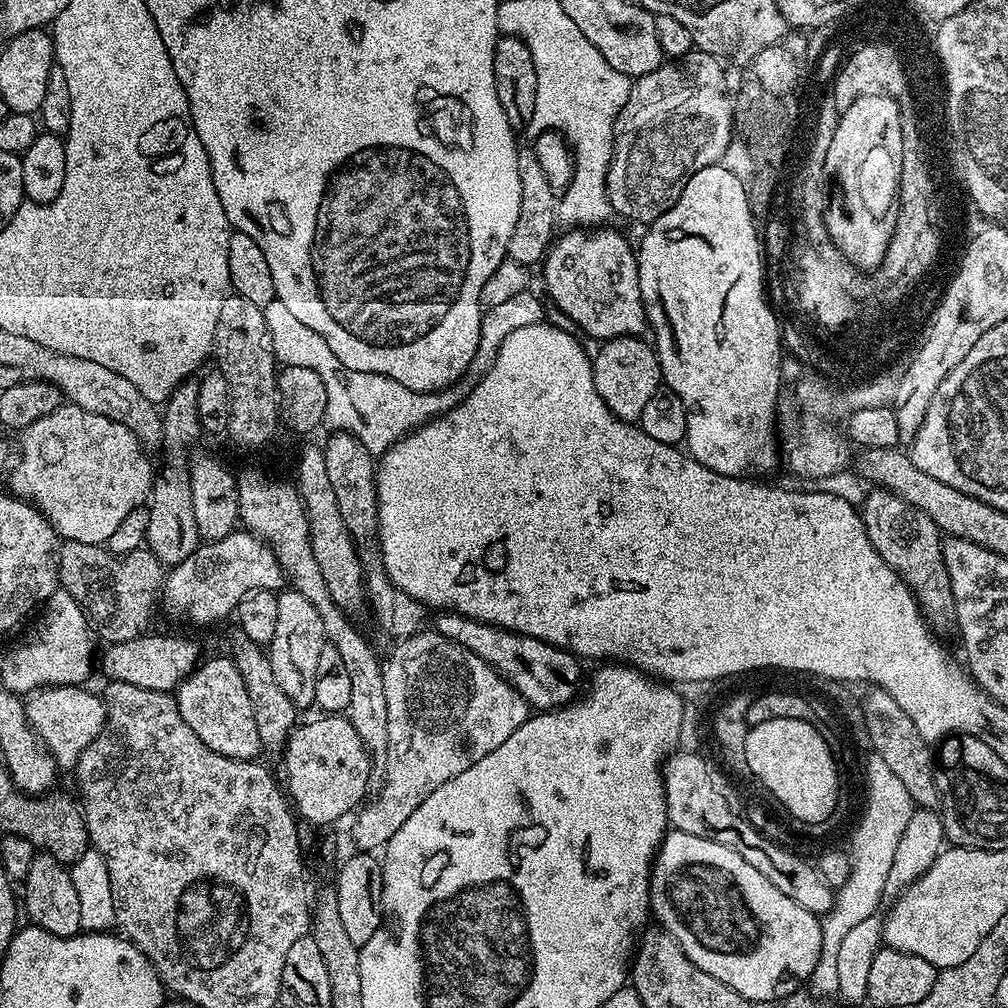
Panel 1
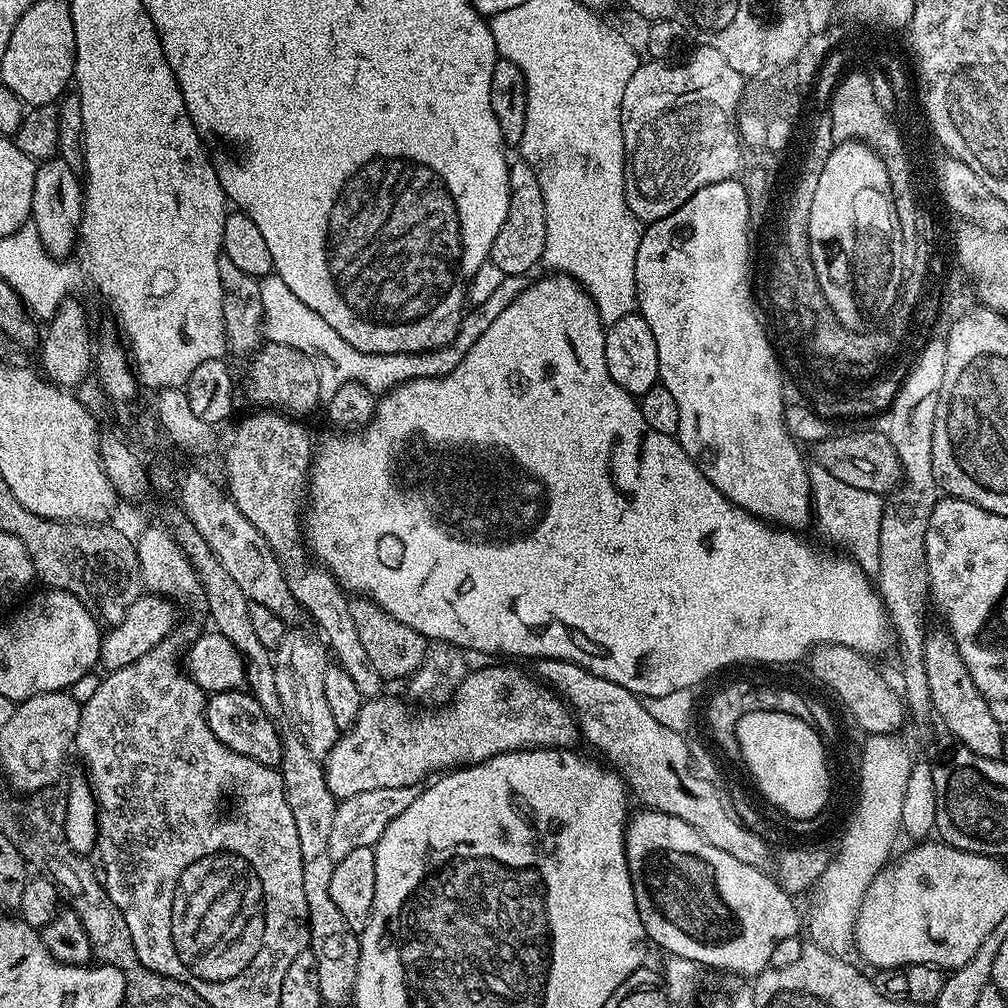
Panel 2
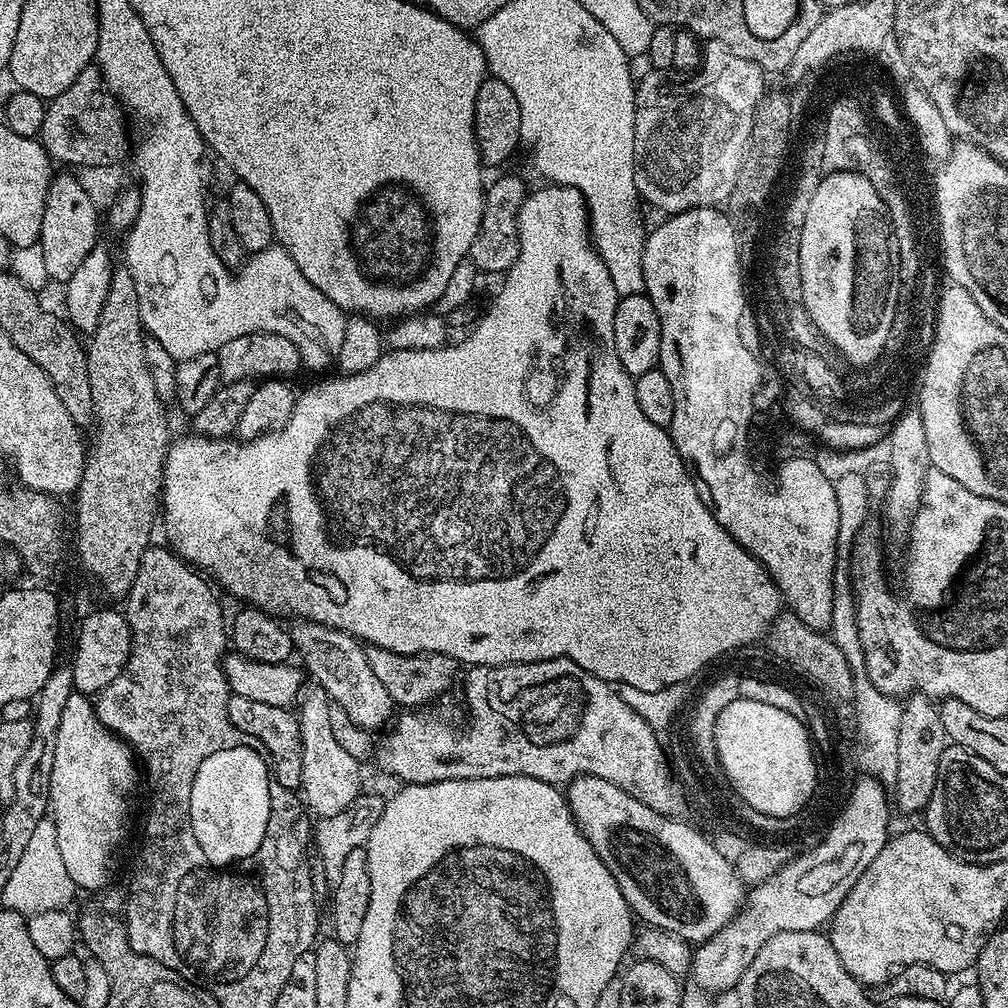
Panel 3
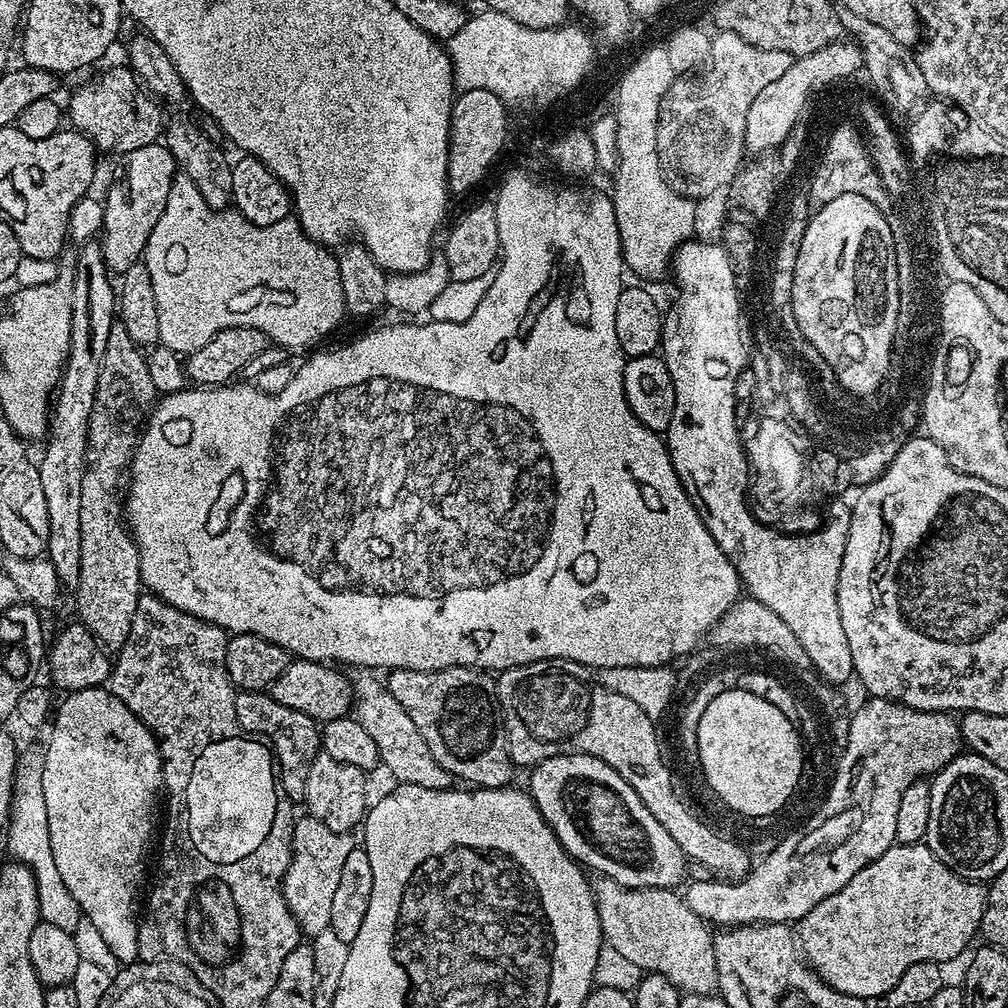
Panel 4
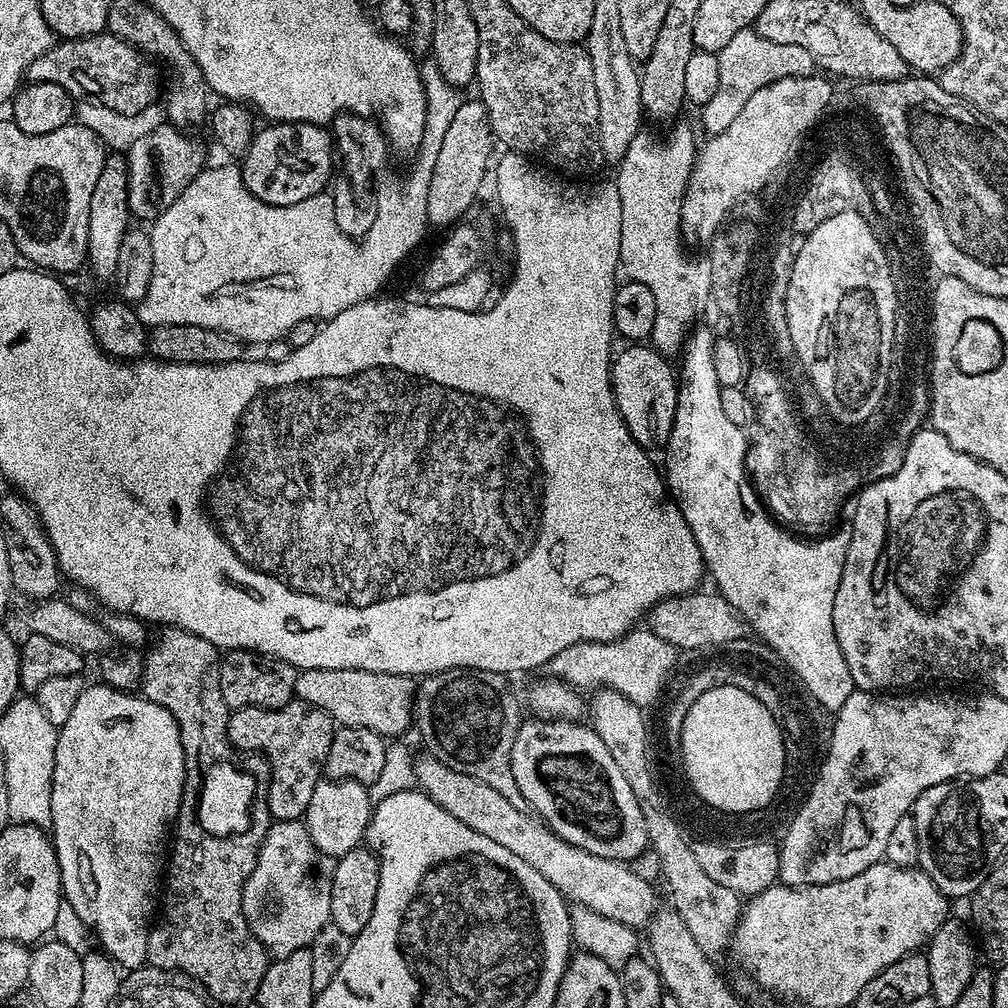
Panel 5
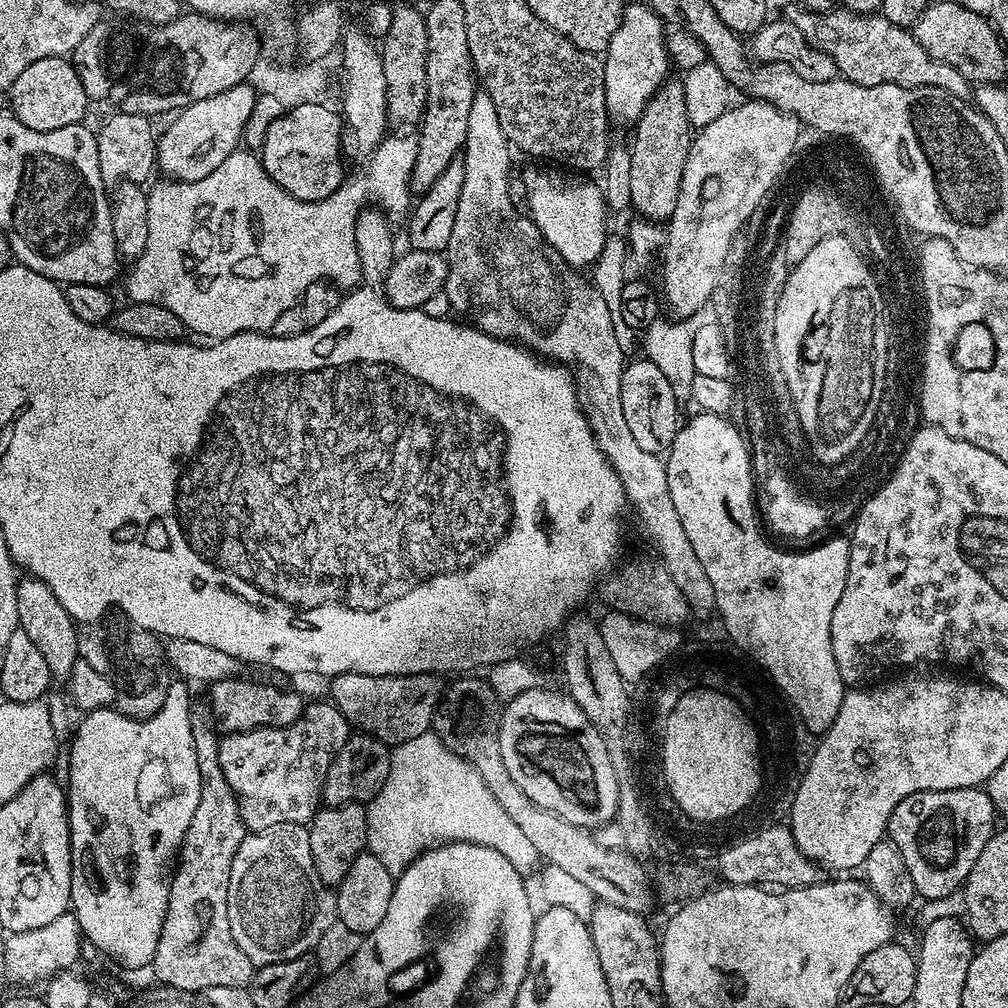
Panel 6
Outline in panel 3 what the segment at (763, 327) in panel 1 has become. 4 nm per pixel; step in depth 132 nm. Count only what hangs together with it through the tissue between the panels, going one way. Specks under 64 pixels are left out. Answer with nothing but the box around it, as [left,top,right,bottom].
[644,208,839,630]

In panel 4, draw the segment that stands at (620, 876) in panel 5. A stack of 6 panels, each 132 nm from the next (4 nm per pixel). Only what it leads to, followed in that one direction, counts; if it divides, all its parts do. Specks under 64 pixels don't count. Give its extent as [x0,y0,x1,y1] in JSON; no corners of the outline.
[351,670,717,995]

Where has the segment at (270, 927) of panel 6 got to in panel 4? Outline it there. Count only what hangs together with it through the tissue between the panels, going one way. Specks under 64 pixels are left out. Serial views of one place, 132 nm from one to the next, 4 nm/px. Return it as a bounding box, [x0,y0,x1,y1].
[283,814,354,937]

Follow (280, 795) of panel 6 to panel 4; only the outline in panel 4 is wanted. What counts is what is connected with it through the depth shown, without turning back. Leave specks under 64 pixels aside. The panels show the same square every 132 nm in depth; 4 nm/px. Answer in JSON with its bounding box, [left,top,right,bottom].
[234,691,322,801]

